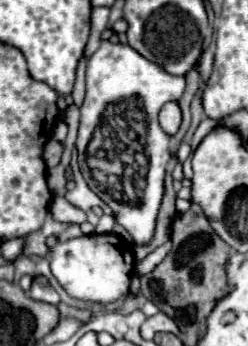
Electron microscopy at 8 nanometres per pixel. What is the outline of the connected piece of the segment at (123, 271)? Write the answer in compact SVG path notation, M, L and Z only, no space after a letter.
M84 235L70 241L48 239L50 267L54 277L66 289L68 295L94 303L112 303L128 295L130 275L134 269L132 245L124 243L118 235Z

